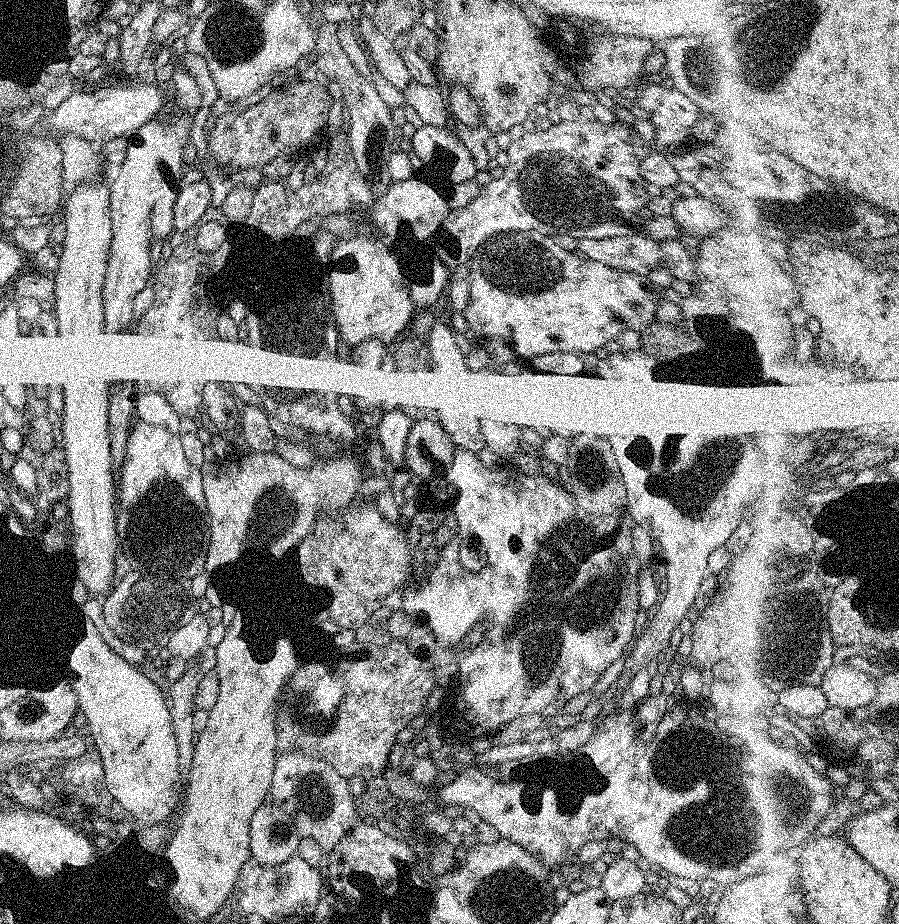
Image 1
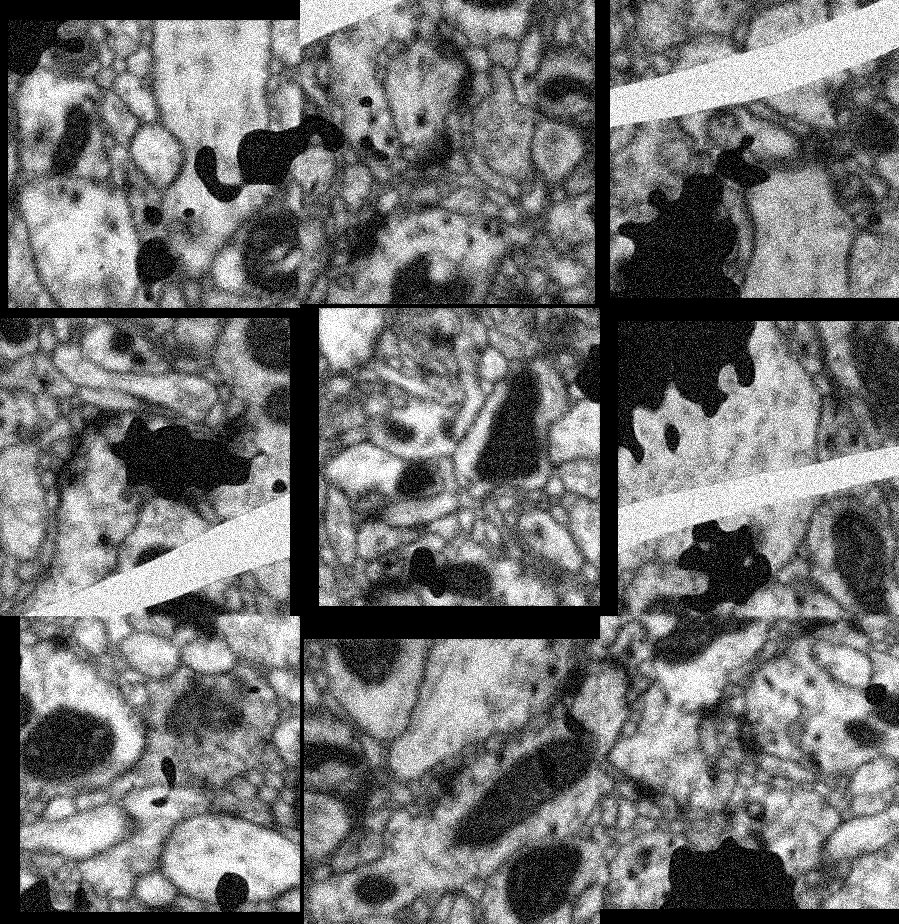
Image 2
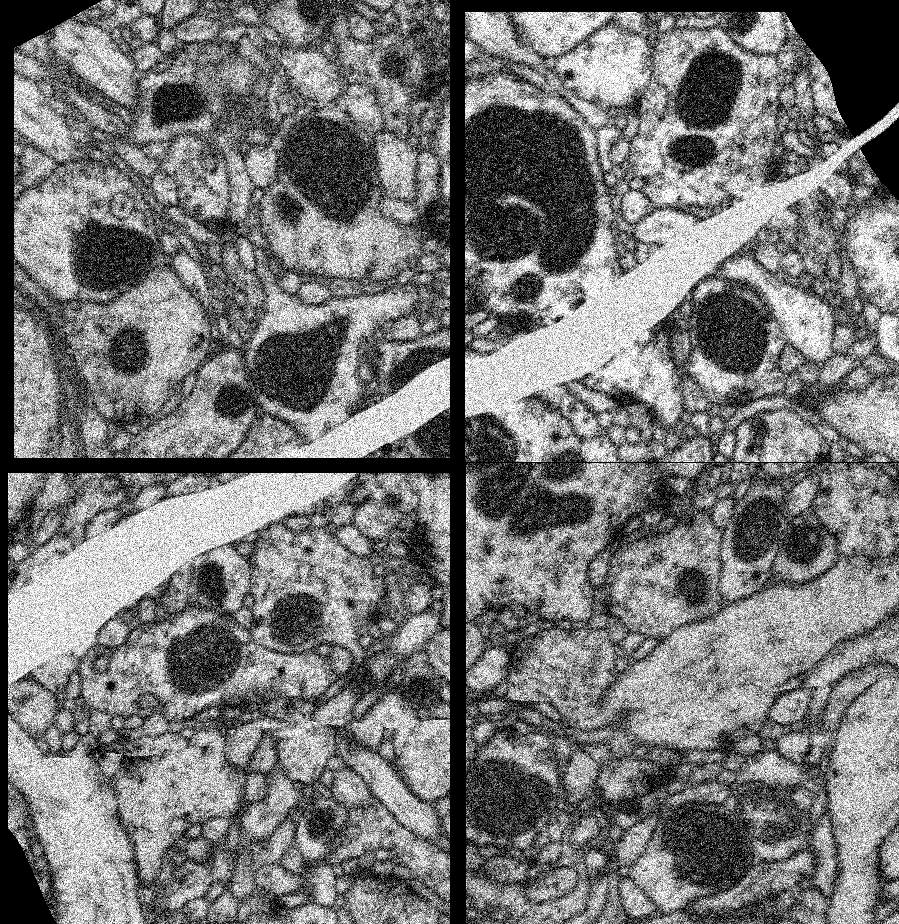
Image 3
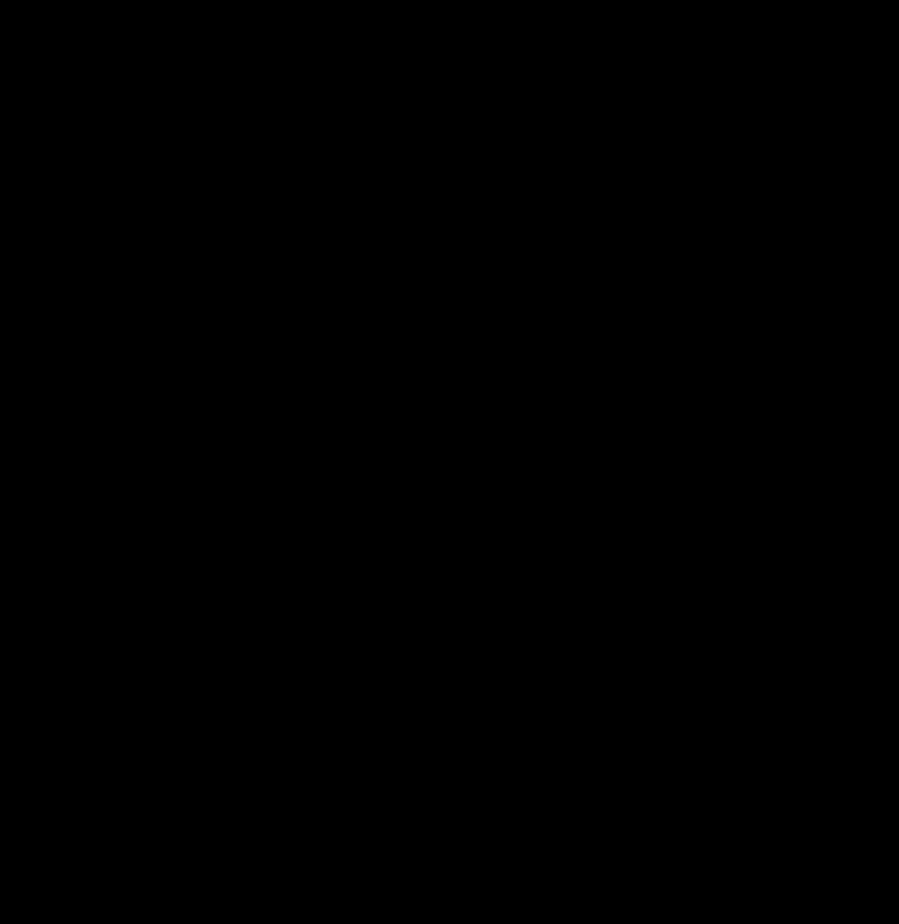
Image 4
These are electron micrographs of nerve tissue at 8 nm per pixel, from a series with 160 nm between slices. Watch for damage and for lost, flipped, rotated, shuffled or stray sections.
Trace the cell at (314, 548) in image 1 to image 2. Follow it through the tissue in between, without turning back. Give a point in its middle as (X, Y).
(886, 272)

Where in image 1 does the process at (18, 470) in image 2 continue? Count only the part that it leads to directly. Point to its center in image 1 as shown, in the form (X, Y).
(465, 107)

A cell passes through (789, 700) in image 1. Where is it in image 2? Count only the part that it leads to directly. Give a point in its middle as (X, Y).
(209, 656)

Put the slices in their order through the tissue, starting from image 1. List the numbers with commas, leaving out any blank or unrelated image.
1, 3, 2

